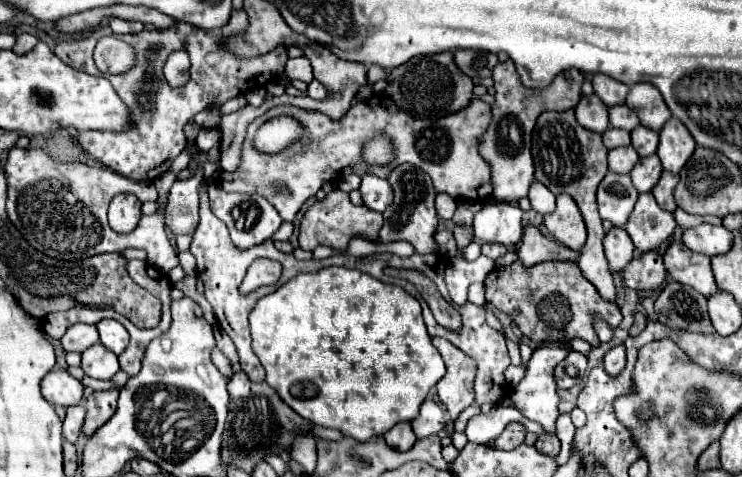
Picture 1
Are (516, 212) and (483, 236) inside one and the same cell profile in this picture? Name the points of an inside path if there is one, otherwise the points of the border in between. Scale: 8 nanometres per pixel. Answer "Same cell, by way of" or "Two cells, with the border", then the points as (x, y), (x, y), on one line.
Same cell, by way of (487, 233)

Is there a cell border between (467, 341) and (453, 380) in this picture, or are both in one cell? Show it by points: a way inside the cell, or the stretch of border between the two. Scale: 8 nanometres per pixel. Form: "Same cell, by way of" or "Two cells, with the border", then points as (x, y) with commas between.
Two cells, with the border (456, 347), (461, 349), (466, 355), (474, 358), (474, 361), (477, 363), (477, 377), (474, 383), (475, 404)

